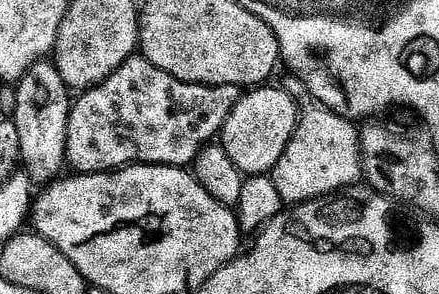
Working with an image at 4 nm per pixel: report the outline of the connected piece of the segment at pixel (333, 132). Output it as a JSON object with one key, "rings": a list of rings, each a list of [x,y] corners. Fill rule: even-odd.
{"rings":[[[288,77],[282,83],[300,109],[300,119],[296,122],[296,132],[286,147],[286,153],[278,165],[270,172],[274,185],[286,205],[309,203],[311,199],[335,196],[343,187],[361,182],[360,136],[353,120],[334,113],[318,97],[306,89],[301,79]]]}

